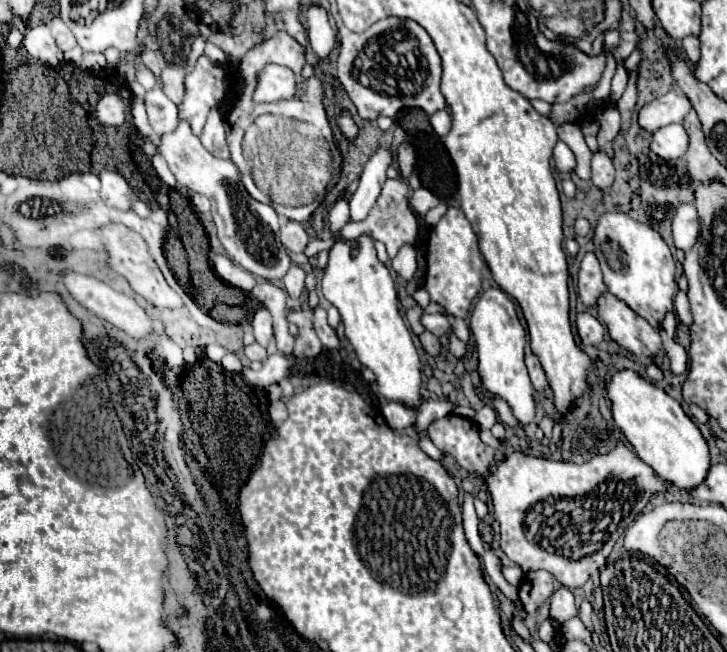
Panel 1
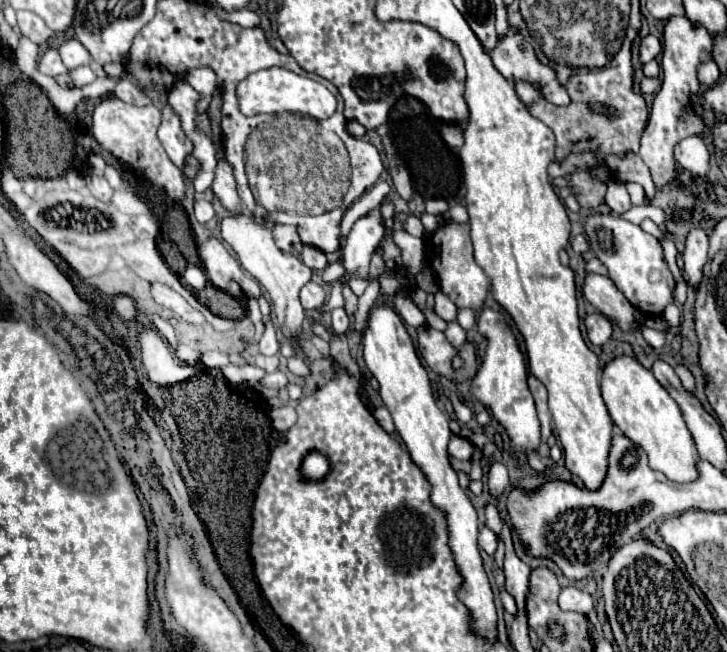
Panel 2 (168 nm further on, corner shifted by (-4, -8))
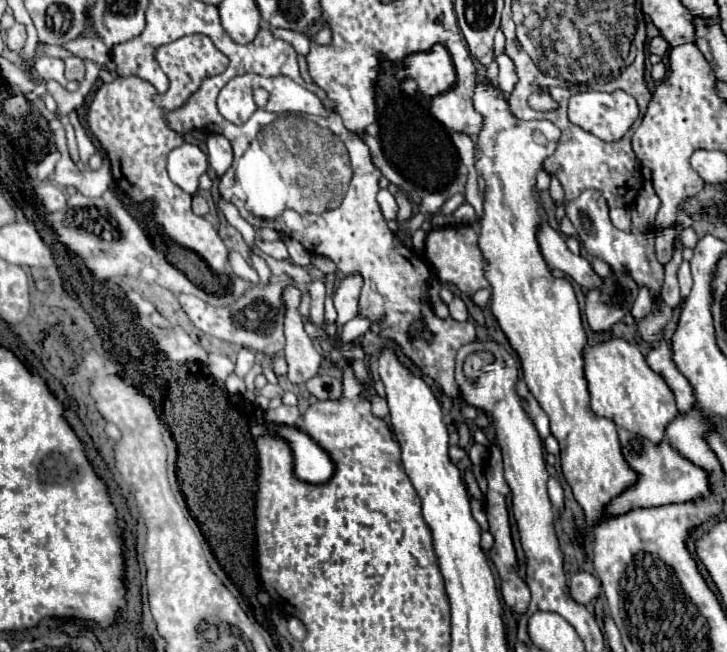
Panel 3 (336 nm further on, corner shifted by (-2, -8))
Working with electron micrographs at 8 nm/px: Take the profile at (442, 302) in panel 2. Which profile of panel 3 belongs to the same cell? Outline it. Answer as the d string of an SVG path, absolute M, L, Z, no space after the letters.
M455 297L455 299L449 303L449 311L451 311L451 317L453 317L455 321L467 321L465 303L463 303L459 297Z

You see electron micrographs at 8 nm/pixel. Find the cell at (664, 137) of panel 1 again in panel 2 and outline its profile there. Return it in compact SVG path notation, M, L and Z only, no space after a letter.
M687 137L675 149L677 163L693 175L705 175L709 171L711 153L701 137Z

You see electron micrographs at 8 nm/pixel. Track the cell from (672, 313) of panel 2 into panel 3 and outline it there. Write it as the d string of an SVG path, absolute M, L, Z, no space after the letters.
M677 243L673 259L665 265L665 285L661 289L661 299L663 299L663 303L667 307L677 307L681 303L681 299L679 299L679 283L677 283L677 267L683 261L681 251L683 251L683 247Z

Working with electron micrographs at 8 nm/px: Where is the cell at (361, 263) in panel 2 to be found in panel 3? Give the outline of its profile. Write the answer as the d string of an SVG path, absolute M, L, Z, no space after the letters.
M349 273L343 279L339 279L335 293L333 293L333 303L337 309L337 327L341 329L349 319L355 317L357 313L357 301L361 293L363 279L359 273Z

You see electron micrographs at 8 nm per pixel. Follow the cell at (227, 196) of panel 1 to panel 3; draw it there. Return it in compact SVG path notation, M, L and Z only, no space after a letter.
M291 283L283 289L281 301L285 307L285 359L289 365L289 381L295 385L303 385L311 379L321 365L321 355L315 351L311 337L303 327L303 319L299 315L303 287Z

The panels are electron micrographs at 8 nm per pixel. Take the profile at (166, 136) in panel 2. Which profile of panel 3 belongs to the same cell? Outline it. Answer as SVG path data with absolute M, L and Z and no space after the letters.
M183 141L169 153L167 171L173 183L183 191L195 195L199 187L199 175L207 171L207 155L193 141Z

